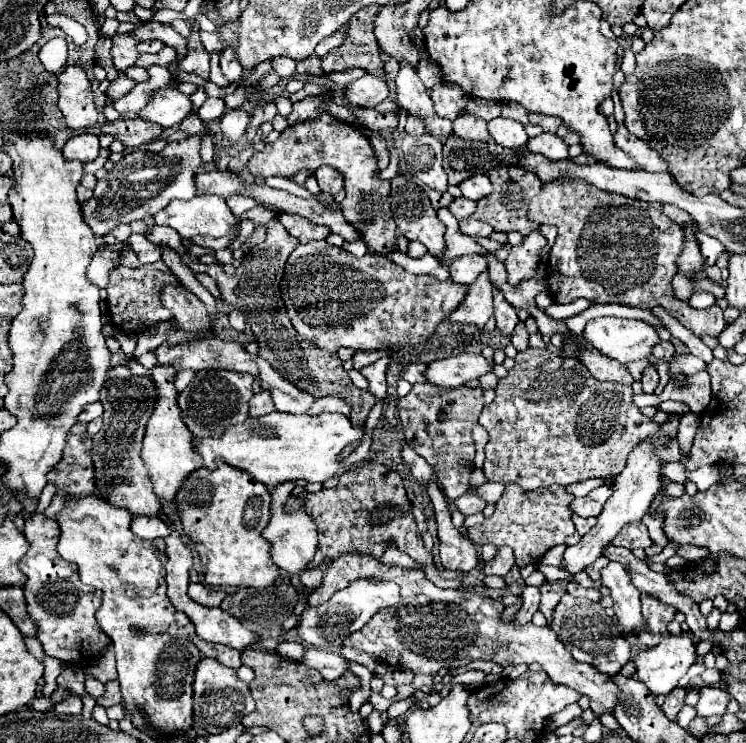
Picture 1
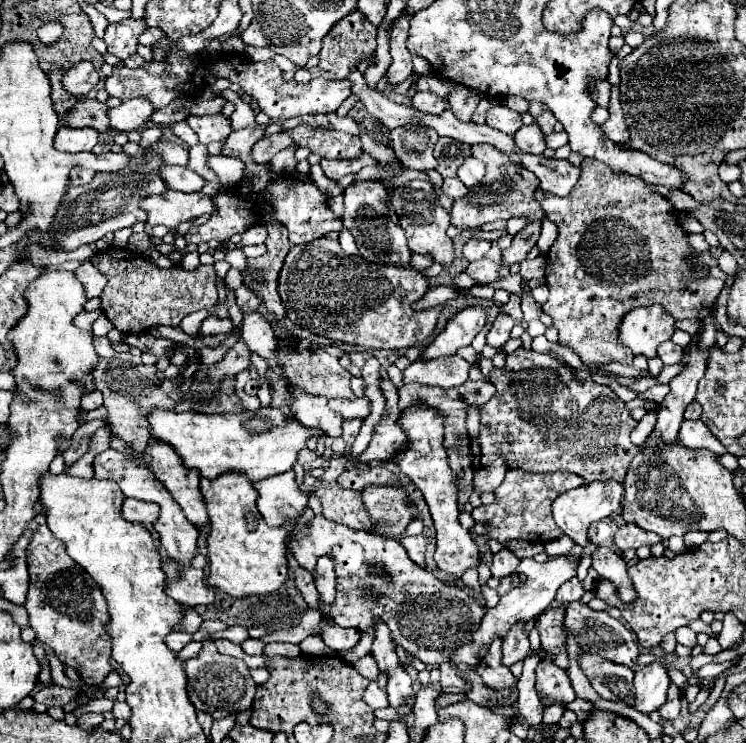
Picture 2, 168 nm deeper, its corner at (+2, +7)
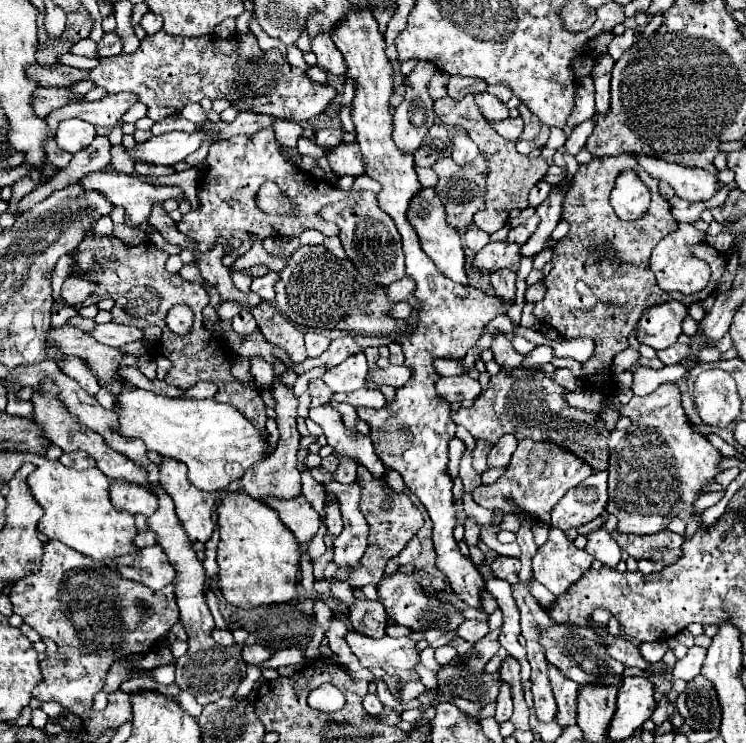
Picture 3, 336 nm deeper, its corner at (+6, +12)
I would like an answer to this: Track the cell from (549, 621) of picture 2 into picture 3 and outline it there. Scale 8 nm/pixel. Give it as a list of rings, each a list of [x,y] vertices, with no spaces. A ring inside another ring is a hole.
[[[548,664],[548,680],[558,704],[558,724],[570,726],[576,724],[576,698],[578,698],[578,684],[574,684],[570,678],[562,676],[562,672],[554,666]]]

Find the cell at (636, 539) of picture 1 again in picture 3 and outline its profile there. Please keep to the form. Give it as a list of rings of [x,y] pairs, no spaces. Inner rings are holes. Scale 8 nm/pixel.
[[[608,514],[602,528],[608,530],[610,536],[618,542],[618,546],[636,560],[652,558],[652,560],[664,560],[664,564],[672,564],[674,560],[678,560],[678,550],[684,544],[684,538],[670,530],[662,530],[658,534],[648,534],[648,536],[622,534],[616,530],[616,518],[612,514]]]

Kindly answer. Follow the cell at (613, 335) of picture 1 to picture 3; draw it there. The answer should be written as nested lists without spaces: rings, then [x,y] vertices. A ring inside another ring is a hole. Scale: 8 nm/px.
[[[664,302],[646,308],[634,328],[638,342],[654,350],[668,348],[678,340],[686,314],[688,310],[682,302]]]

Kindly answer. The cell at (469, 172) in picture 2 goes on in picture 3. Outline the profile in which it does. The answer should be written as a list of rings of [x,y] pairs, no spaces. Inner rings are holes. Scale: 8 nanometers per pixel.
[[[466,134],[454,136],[452,144],[454,144],[454,146],[452,146],[452,160],[454,160],[460,168],[472,166],[474,158],[478,156],[478,146],[476,146]]]

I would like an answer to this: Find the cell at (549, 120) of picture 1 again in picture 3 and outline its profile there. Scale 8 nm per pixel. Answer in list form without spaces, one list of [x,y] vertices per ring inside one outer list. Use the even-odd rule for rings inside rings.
[[[520,104],[518,110],[520,110],[520,116],[526,120],[522,140],[532,140],[532,138],[536,138],[538,132],[540,132],[540,128],[542,128],[542,122],[538,120],[538,116],[536,116],[530,108],[526,108],[526,104]]]

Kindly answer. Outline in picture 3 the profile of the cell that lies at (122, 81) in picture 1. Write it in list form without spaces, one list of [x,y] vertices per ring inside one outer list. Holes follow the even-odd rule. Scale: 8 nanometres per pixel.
[[[160,30],[154,36],[146,36],[134,54],[118,54],[118,56],[102,58],[100,66],[90,72],[78,70],[72,66],[62,66],[62,64],[56,64],[54,68],[44,68],[44,66],[34,64],[34,68],[30,68],[30,76],[38,78],[40,86],[72,86],[80,80],[92,80],[96,86],[104,88],[108,94],[118,94],[124,90],[134,92],[140,98],[140,102],[148,106],[148,116],[154,122],[170,114],[178,114],[186,106],[186,102],[200,102],[202,98],[210,98],[210,100],[226,98],[240,110],[268,114],[272,118],[282,118],[282,120],[292,120],[292,122],[306,122],[314,116],[320,116],[338,94],[334,86],[314,82],[304,74],[304,70],[290,66],[280,56],[280,50],[276,48],[260,50],[258,40],[254,36],[242,36],[242,34],[234,34],[232,38],[220,40],[216,36],[182,38],[182,36],[172,36]]]

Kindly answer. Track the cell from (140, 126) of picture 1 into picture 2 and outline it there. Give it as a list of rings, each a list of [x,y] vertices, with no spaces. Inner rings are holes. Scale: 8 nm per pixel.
[[[84,99],[78,101],[74,109],[70,109],[70,113],[66,113],[64,121],[68,127],[92,127],[104,133],[110,131],[106,115],[108,115],[108,107],[104,103],[100,103],[98,99]]]

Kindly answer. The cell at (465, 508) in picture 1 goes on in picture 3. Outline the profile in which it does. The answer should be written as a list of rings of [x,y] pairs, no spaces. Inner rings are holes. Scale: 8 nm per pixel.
[[[502,436],[502,438],[494,444],[492,452],[488,454],[488,466],[490,466],[490,468],[506,468],[514,450],[516,450],[516,440],[514,440],[514,436]]]

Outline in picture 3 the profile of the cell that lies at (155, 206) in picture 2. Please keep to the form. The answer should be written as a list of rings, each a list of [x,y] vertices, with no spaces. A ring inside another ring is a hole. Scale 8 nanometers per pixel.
[[[92,172],[80,182],[86,190],[98,190],[114,206],[122,206],[130,222],[136,226],[148,222],[156,204],[164,204],[170,198],[180,204],[182,198],[182,190],[178,186],[144,184],[122,172]]]

